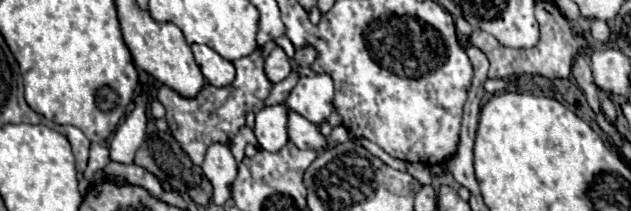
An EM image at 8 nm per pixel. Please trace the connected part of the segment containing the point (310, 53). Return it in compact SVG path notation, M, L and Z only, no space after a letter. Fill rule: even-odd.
M302 46L302 48L296 48L296 64L306 68L306 66L312 66L314 60L318 58L318 50L314 46Z

